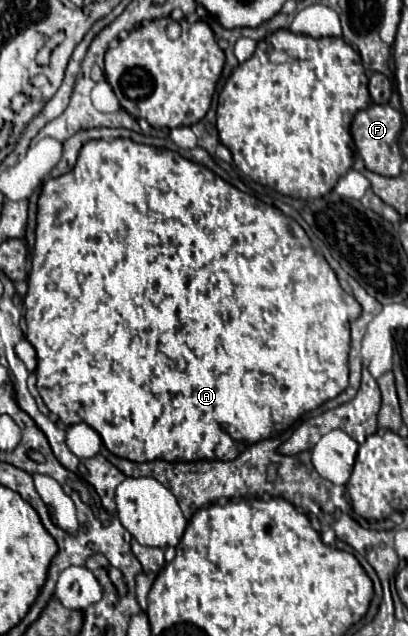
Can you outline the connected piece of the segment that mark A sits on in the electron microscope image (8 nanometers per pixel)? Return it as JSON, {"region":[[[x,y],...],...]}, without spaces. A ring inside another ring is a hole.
{"region":[[[116,138],[112,142],[106,140],[90,140],[82,146],[76,166],[58,176],[58,178],[50,178],[44,182],[40,196],[38,196],[38,216],[36,216],[36,244],[34,244],[34,254],[32,254],[32,270],[28,276],[28,294],[24,298],[24,306],[26,306],[26,340],[34,346],[36,350],[36,388],[38,394],[42,396],[44,404],[48,406],[48,410],[52,414],[58,416],[58,420],[64,426],[72,426],[78,422],[88,424],[90,428],[94,428],[102,442],[106,444],[106,448],[126,460],[132,462],[146,462],[146,460],[168,460],[168,462],[190,462],[190,460],[234,460],[238,454],[242,454],[246,448],[250,448],[252,444],[272,438],[274,430],[284,430],[290,424],[294,424],[300,416],[304,416],[306,412],[318,408],[320,404],[324,404],[326,400],[336,398],[340,392],[346,390],[348,386],[348,352],[350,352],[350,322],[356,320],[362,312],[362,306],[354,300],[354,296],[350,296],[348,292],[342,290],[334,270],[328,266],[328,262],[318,256],[312,250],[310,238],[306,236],[304,228],[292,220],[290,216],[282,214],[278,208],[260,202],[258,198],[240,192],[238,188],[230,186],[228,182],[224,182],[220,176],[216,176],[212,170],[208,170],[202,164],[190,162],[186,158],[182,158],[178,152],[166,150],[166,148],[154,148],[154,146],[144,146],[144,144],[136,144],[132,140],[124,140],[124,138]]]}

